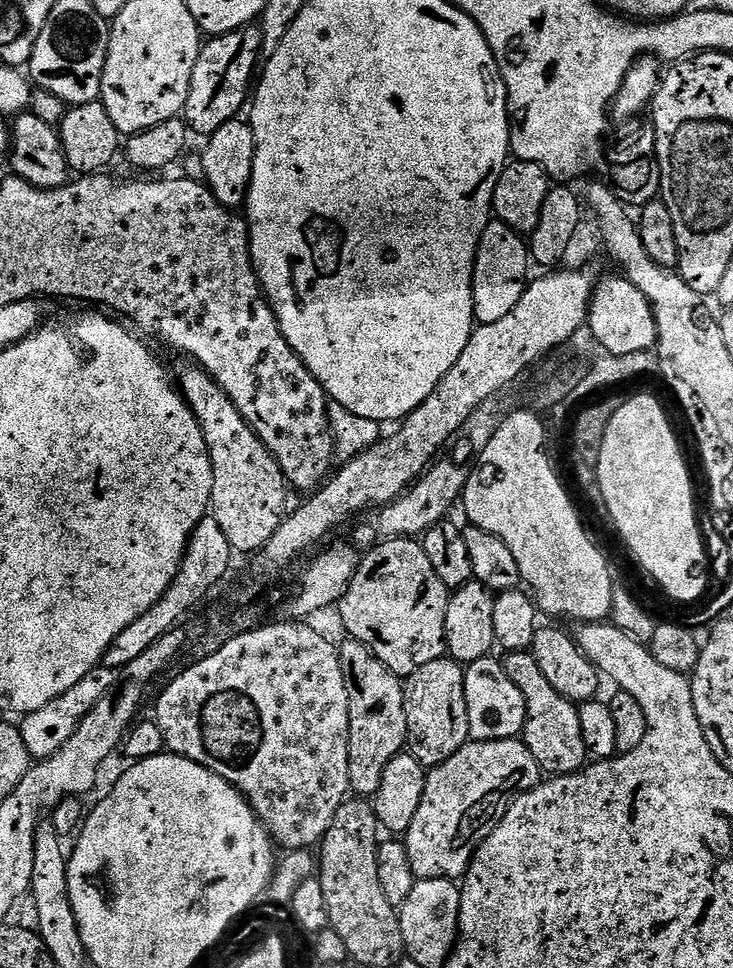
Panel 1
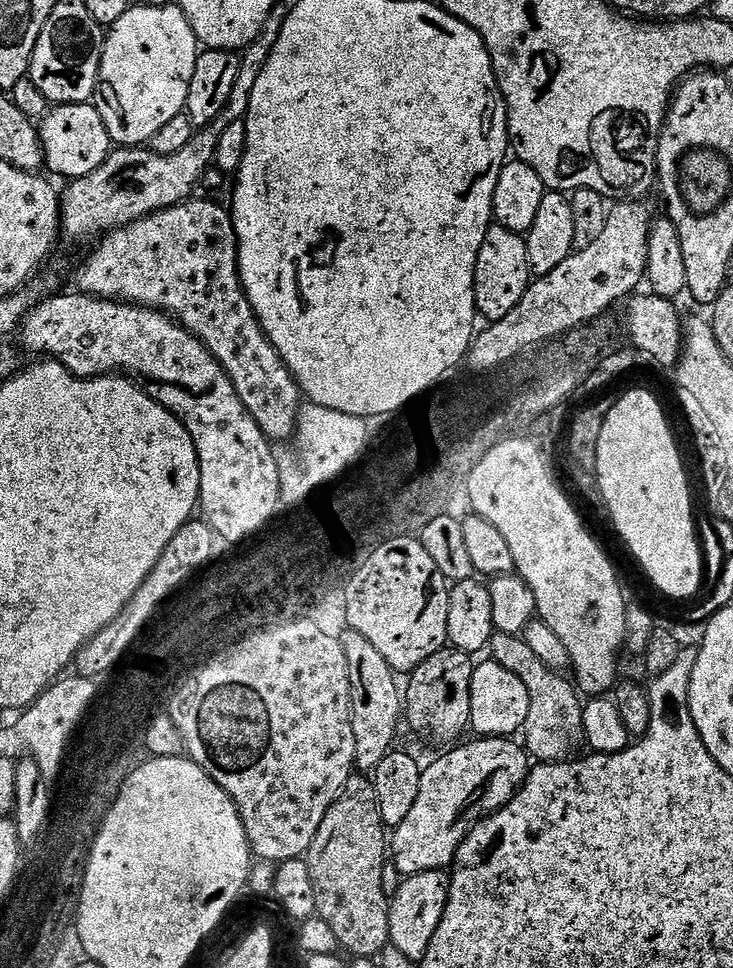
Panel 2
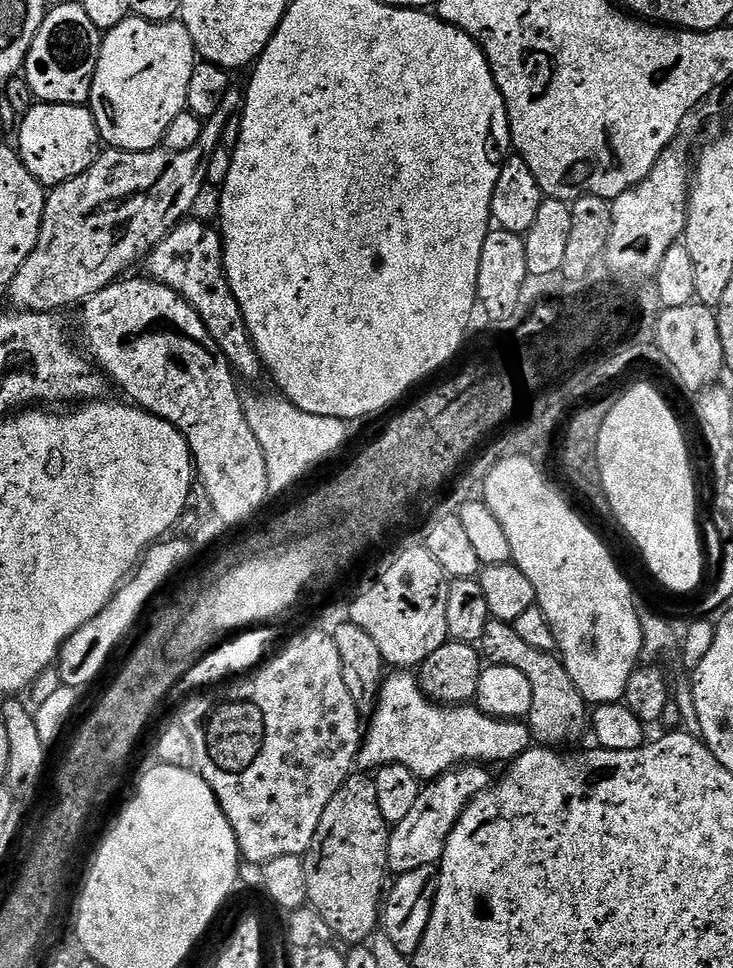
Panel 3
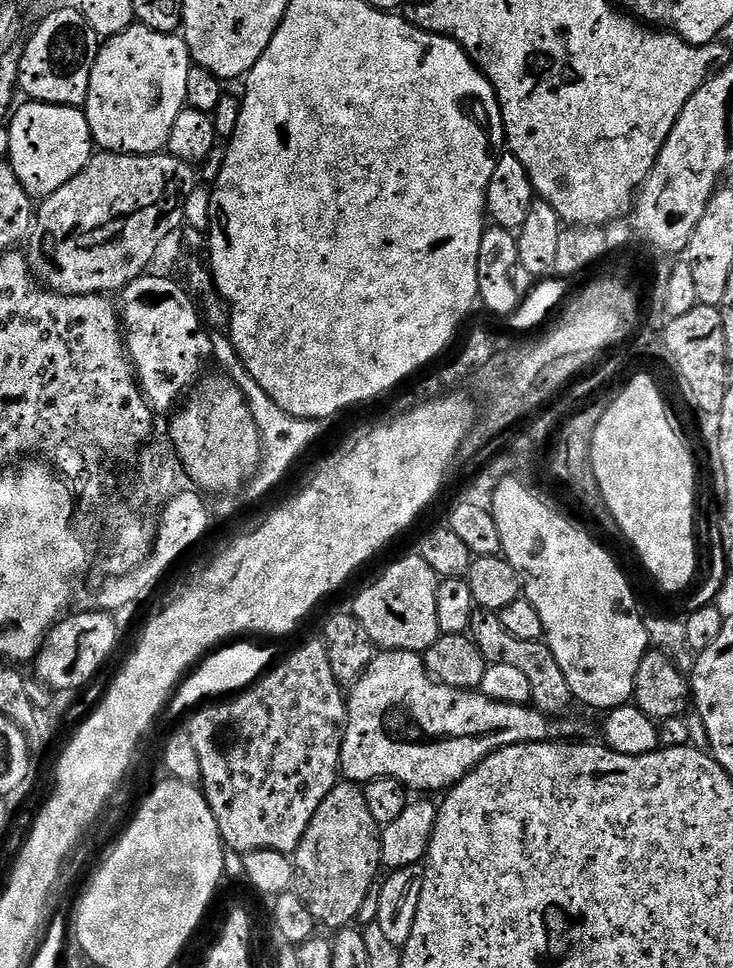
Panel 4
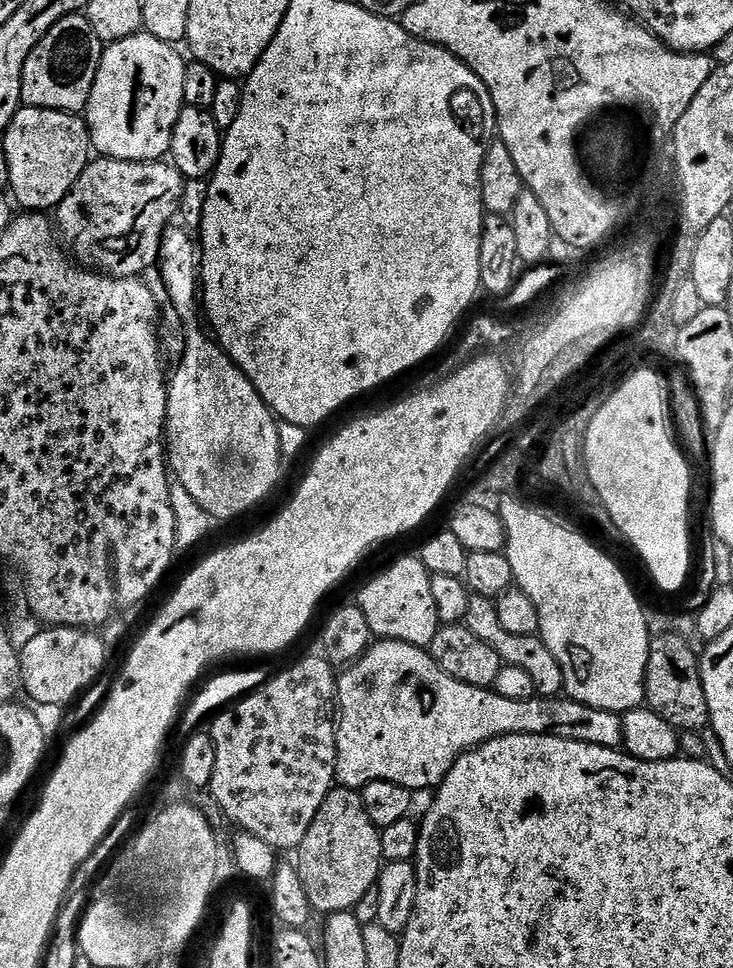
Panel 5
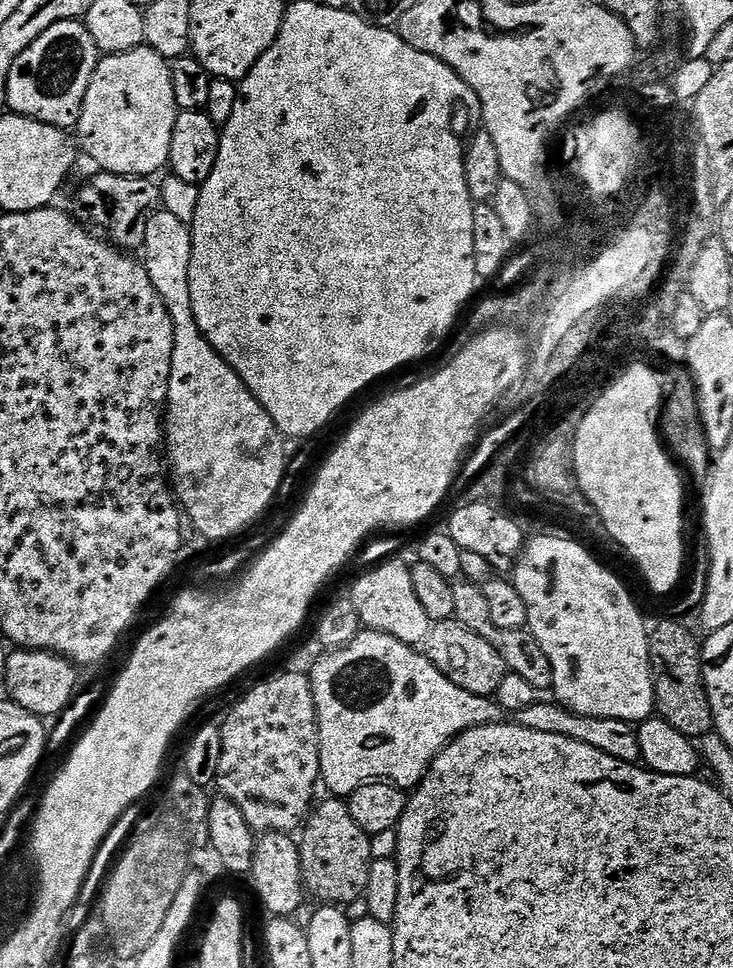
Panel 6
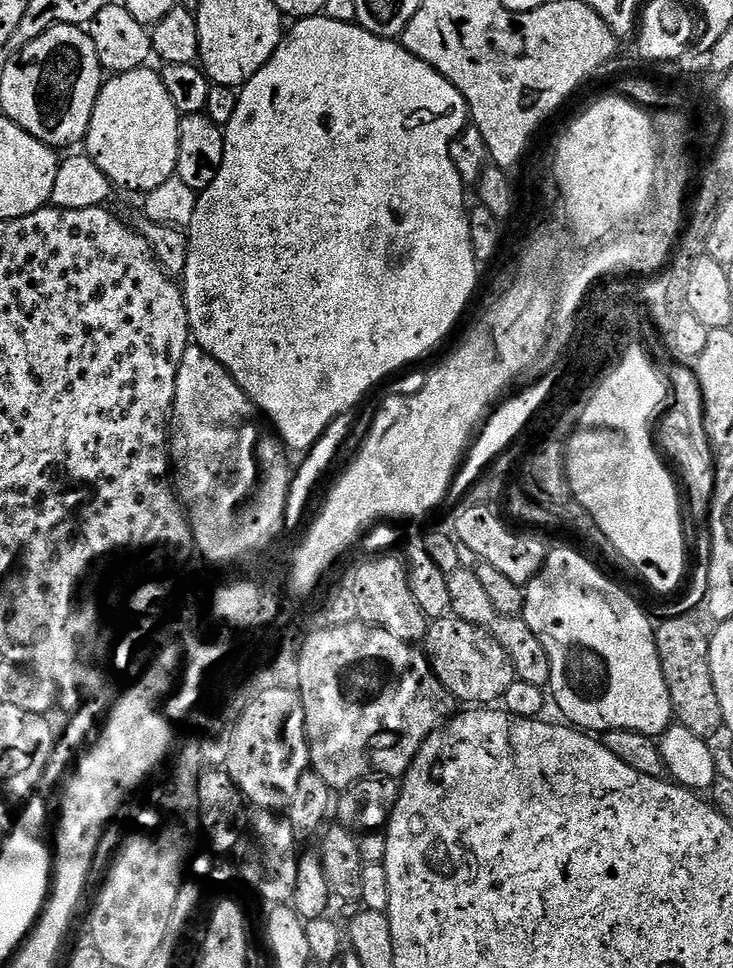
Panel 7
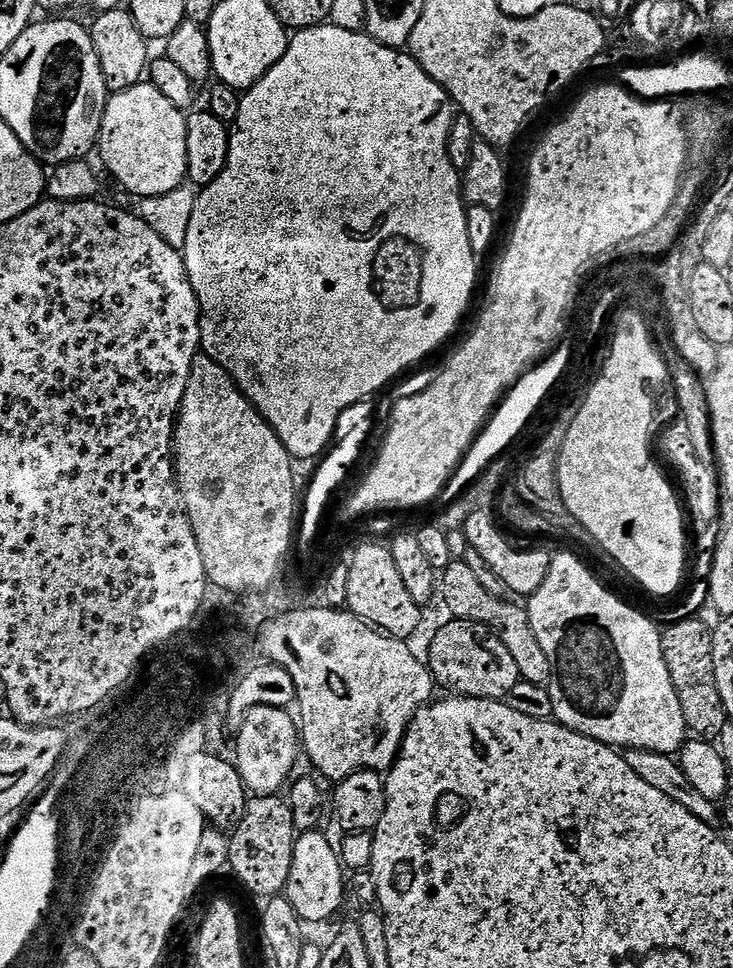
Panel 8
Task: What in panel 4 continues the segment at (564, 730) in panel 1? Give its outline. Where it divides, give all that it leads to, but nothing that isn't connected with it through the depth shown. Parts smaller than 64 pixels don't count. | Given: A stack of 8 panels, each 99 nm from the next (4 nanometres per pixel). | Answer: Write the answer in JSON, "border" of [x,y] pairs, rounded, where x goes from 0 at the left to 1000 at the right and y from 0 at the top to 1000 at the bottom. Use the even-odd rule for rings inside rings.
{"border":[[[663,628],[653,629],[644,636],[641,656],[667,686],[703,688],[705,692],[712,692],[712,696],[718,696],[718,700],[723,704],[726,727],[735,736],[746,736],[754,742],[764,742],[774,737],[769,735],[783,727],[778,705],[772,705],[772,696],[767,696],[767,688],[761,688],[746,665],[734,661],[712,663],[712,659],[701,659],[701,655],[696,655],[696,651],[685,647],[681,635]]]}

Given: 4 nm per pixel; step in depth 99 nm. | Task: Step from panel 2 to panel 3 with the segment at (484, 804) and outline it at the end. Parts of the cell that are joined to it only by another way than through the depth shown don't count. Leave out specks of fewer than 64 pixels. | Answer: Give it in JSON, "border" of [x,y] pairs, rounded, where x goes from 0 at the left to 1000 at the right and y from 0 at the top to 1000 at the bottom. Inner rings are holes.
{"border":[[[636,789],[615,798],[604,798],[595,805],[583,807],[570,820],[570,829],[559,836],[557,844],[548,849],[533,852],[529,862],[529,900],[547,905],[559,899],[587,897],[599,894],[614,857],[638,832],[662,814],[673,809],[664,792]]]}

